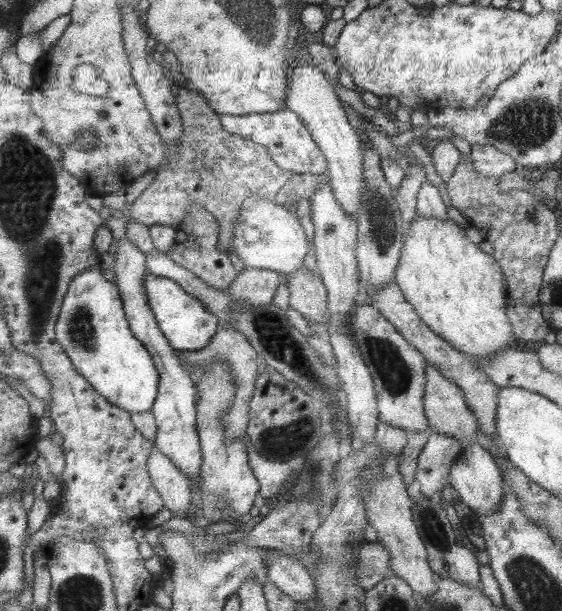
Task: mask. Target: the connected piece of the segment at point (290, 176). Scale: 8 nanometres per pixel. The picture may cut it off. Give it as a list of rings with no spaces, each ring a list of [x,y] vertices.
[[[174,83],[171,90],[180,108],[184,135],[178,139],[178,146],[171,151],[167,164],[156,171],[153,182],[133,202],[130,217],[136,221],[149,226],[178,227],[185,222],[191,207],[204,206],[220,222],[219,249],[234,253],[235,229],[239,226],[245,200],[259,195],[276,205],[299,199],[310,201],[323,185],[331,183],[329,173],[300,175],[288,172],[273,160],[268,147],[225,131],[221,114],[209,106],[200,92]]]

